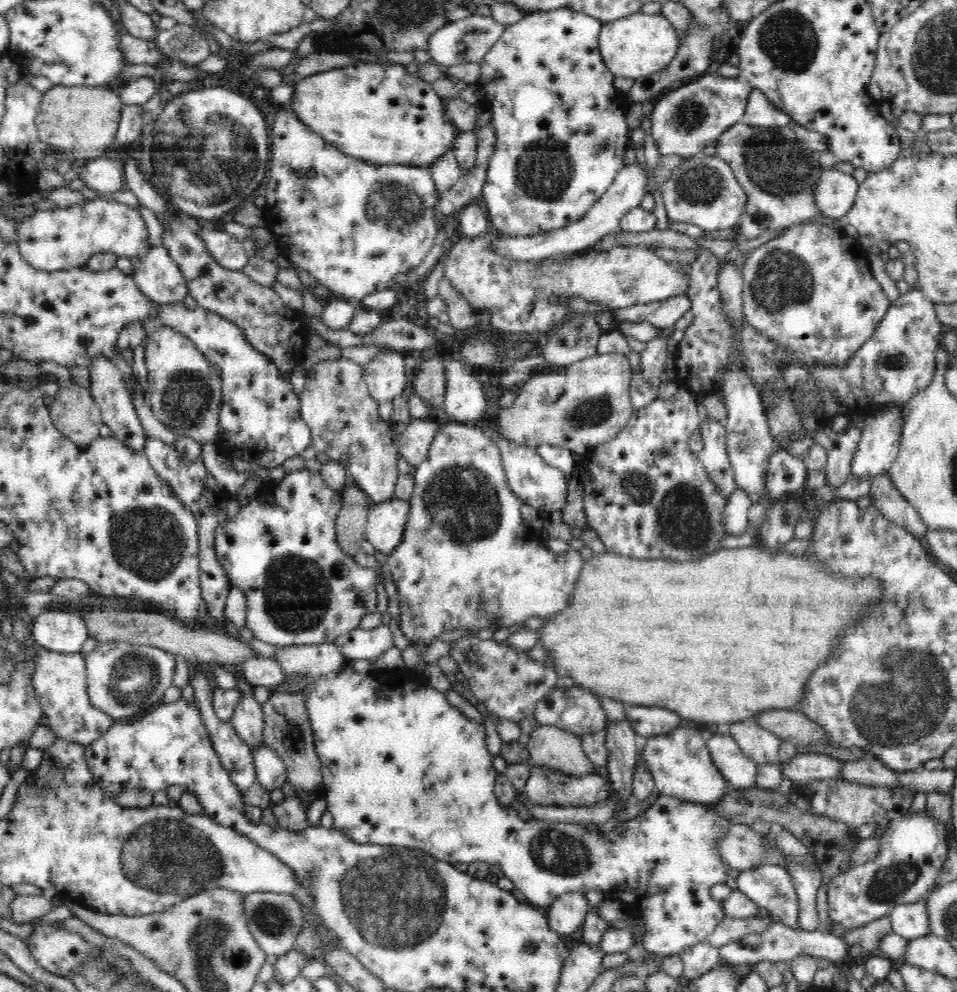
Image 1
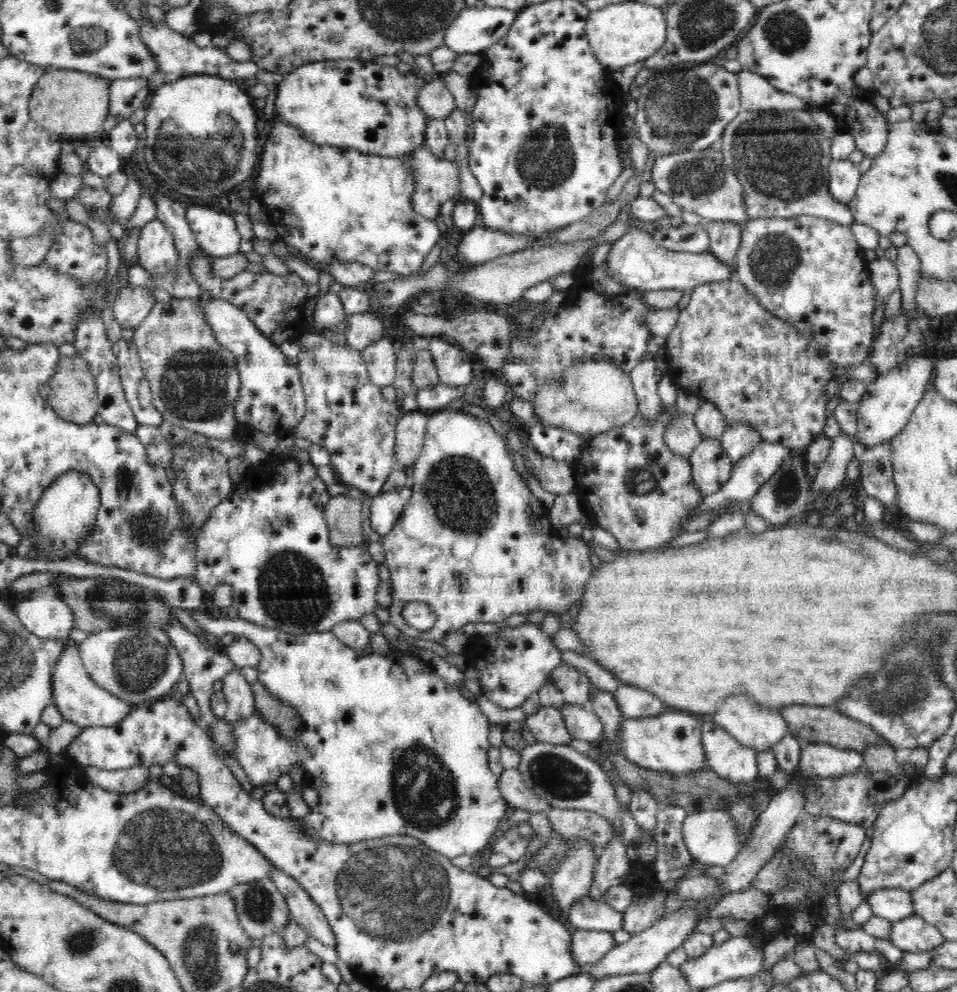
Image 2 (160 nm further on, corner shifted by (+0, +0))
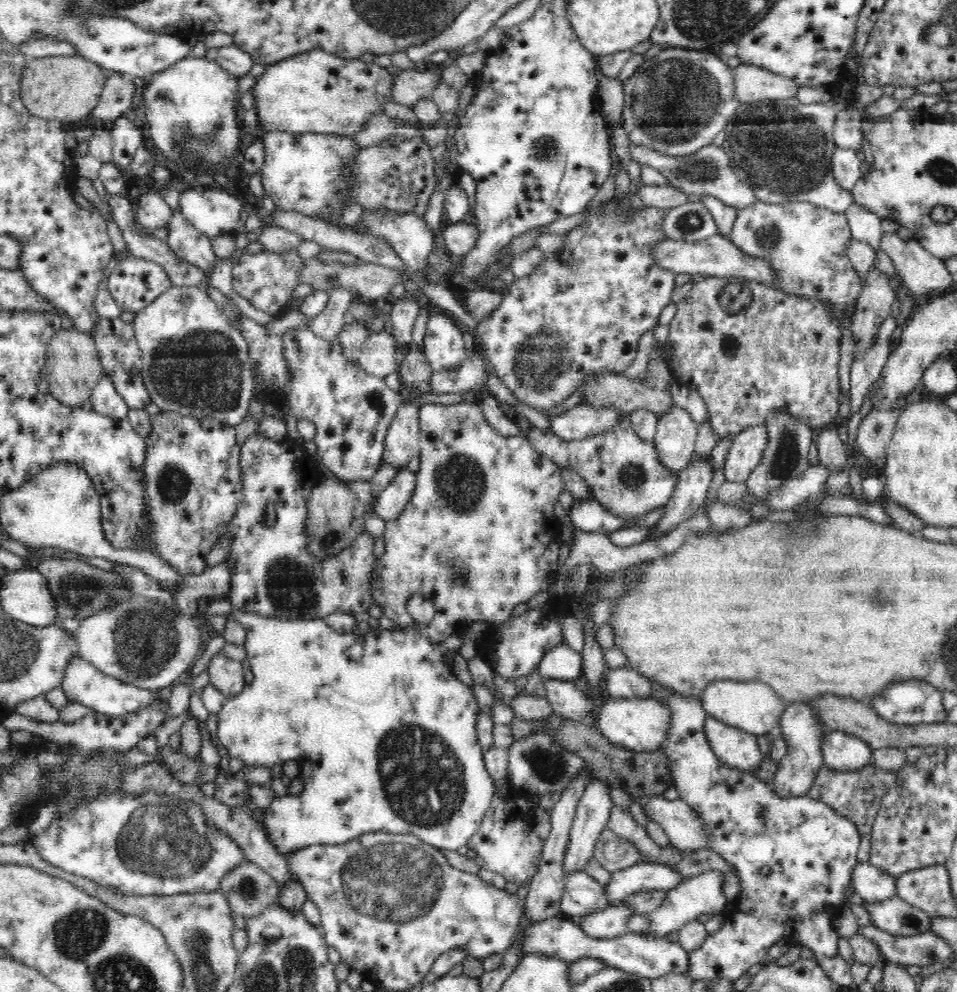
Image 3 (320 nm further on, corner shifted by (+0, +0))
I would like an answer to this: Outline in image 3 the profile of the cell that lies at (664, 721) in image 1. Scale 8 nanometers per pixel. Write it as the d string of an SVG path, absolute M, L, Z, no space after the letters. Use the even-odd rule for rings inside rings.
M625 664L622 668L608 670L604 694L612 695L614 697L651 697L653 686L654 684L650 679L641 676L636 670L633 670Z

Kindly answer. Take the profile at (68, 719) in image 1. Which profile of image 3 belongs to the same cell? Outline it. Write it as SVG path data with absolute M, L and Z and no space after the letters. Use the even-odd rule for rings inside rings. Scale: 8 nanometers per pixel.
M78 655L74 656L68 662L68 665L60 688L64 689L68 701L78 702L86 707L90 707L90 709L94 709L94 712L108 716L124 716L128 713L139 711L158 699L158 695L156 695L158 694L158 689L142 689L128 682L111 678L106 674L102 674L96 666L93 666L92 663Z

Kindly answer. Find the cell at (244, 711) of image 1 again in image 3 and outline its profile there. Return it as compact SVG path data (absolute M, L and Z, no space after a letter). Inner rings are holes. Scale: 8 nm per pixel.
M222 649L213 654L206 672L210 677L210 685L216 687L226 698L237 695L247 686L241 662L222 655Z

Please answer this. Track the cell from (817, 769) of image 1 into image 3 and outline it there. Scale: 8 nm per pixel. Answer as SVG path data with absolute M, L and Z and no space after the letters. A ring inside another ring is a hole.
M830 731L823 737L822 755L828 769L855 771L871 764L872 750L858 737L842 731Z

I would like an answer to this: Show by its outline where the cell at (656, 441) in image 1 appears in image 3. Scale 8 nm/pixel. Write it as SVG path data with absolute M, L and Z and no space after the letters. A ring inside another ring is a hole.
M628 414L622 416L618 420L618 424L614 424L612 432L600 432L600 434L588 436L588 438L582 440L567 440L564 442L556 433L536 428L529 432L527 439L536 453L556 463L561 469L576 470L590 485L591 496L602 504L604 509L626 519L624 528L631 527L634 517L641 517L645 512L664 506L674 492L678 472L672 472L663 465L658 458L653 442L646 442L637 435Z

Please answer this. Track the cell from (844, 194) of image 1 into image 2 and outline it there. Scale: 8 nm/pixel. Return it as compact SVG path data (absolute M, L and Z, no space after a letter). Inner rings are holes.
M832 159L828 172L830 173L828 185L832 197L841 204L848 204L856 195L862 176L859 166L849 159Z

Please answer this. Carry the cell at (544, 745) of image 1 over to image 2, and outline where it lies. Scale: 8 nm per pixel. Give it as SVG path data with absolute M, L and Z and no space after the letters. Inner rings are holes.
M541 706L536 712L525 716L525 726L533 732L536 741L548 744L570 745L573 736L568 732L561 712L550 706Z

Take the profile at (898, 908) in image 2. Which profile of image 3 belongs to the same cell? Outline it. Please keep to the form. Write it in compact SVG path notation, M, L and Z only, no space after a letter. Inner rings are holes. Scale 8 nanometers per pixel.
M870 862L856 864L849 884L864 901L883 901L897 895L895 878Z

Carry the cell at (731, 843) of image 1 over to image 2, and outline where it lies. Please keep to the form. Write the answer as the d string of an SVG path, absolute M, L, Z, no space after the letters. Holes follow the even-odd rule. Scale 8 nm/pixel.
M720 809L696 810L687 814L682 822L682 838L692 858L705 865L726 866L741 851L741 840L737 838L736 823Z

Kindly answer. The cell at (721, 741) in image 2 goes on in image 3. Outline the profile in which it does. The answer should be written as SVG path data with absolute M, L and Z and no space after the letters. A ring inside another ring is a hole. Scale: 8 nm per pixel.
M710 716L704 722L704 731L708 743L712 745L712 751L730 768L754 773L764 759L755 734L734 728Z

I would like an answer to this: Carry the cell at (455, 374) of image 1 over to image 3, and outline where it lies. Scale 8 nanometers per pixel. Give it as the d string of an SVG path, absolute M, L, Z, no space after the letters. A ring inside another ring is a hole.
M434 309L427 321L424 354L433 371L455 369L467 357L462 327L445 311Z

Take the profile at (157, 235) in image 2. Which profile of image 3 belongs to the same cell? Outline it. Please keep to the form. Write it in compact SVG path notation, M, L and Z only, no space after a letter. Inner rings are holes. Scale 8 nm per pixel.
M149 186L148 192L144 192L138 201L136 210L136 220L138 220L138 230L150 235L150 232L156 228L168 224L171 219L170 206L166 200L160 196L157 186Z

